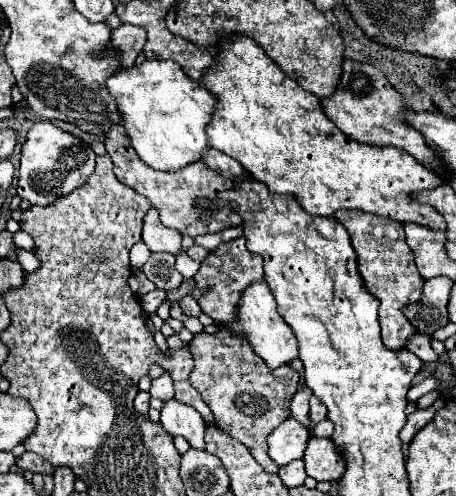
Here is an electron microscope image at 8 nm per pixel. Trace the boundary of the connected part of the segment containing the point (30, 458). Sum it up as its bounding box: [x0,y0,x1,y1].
[17,453,53,473]

